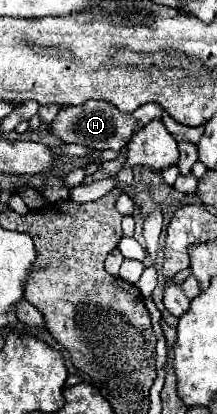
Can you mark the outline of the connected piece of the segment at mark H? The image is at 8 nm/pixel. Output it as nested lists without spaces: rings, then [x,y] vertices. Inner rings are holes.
[[[87,100],[81,106],[61,108],[55,122],[49,124],[49,132],[53,136],[57,136],[61,142],[73,142],[73,144],[81,144],[81,146],[87,146],[93,150],[115,150],[115,152],[119,152],[139,128],[143,128],[145,124],[149,124],[155,118],[161,118],[161,114],[163,114],[161,106],[153,104],[153,102],[147,102],[147,104],[139,106],[135,112],[125,114],[125,112],[119,112],[109,102]]]

